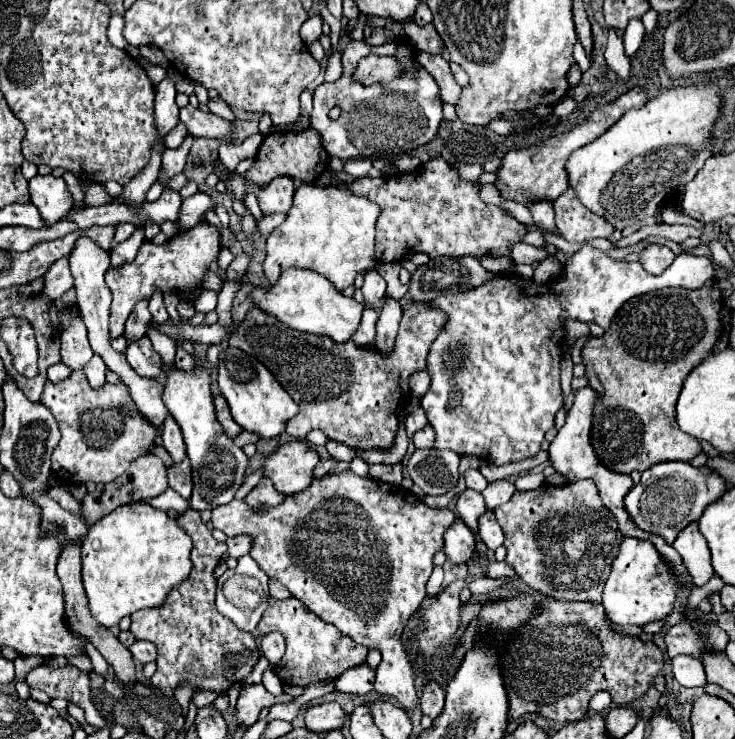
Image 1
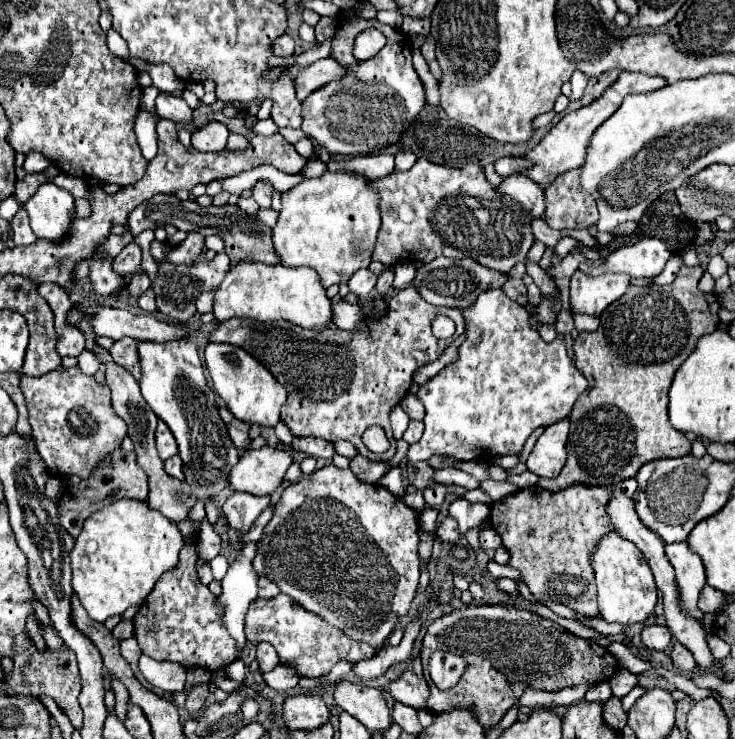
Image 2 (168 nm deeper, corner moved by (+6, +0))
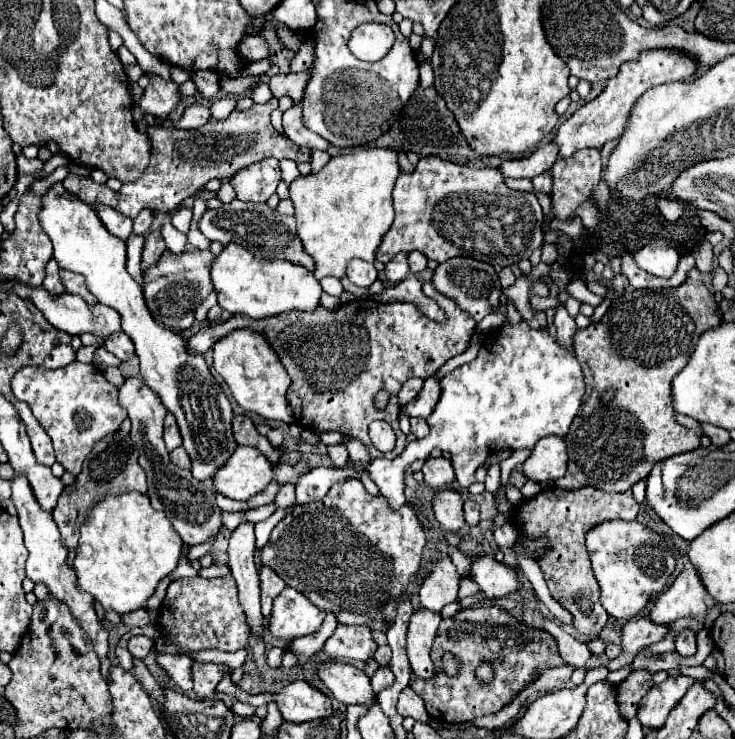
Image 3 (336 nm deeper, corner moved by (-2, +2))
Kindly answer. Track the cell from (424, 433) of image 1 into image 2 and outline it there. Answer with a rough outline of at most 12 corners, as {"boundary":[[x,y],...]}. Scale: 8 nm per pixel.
{"boundary":[[410,422],[404,440],[414,444],[424,430],[422,422]]}

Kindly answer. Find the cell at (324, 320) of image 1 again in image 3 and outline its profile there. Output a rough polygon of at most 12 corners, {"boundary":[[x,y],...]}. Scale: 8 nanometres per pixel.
{"boundary":[[226,246],[212,266],[218,304],[270,318],[314,312],[306,268]]}

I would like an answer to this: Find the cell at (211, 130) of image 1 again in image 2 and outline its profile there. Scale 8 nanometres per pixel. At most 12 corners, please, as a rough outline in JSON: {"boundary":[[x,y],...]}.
{"boundary":[[160,92],[156,114],[174,122],[190,122],[188,104]]}

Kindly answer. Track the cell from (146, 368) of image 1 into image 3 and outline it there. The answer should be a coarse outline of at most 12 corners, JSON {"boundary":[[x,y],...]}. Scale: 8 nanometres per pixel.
{"boundary":[[124,332],[104,338],[104,348],[120,360],[136,356],[134,342]]}

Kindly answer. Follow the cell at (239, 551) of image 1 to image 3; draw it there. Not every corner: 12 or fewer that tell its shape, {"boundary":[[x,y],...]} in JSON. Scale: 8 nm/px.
{"boundary":[[284,484],[276,494],[276,508],[294,504],[294,484]]}

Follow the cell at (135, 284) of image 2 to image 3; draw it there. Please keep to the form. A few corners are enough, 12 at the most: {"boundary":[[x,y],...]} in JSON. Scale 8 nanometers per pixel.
{"boundary":[[160,232],[146,238],[142,270],[152,268],[166,250]]}

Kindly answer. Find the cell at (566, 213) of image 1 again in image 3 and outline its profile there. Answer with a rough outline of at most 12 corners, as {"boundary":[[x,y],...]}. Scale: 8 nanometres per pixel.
{"boundary":[[598,150],[552,166],[556,220],[570,220],[600,184]]}

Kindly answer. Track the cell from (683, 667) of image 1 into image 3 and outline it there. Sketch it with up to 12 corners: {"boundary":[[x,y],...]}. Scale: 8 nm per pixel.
{"boundary":[[680,632],[676,650],[682,656],[696,654],[696,634]]}

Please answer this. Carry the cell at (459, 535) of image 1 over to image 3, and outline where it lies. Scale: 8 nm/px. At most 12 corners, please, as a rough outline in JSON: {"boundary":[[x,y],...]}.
{"boundary":[[456,490],[434,496],[434,516],[446,532],[466,524]]}

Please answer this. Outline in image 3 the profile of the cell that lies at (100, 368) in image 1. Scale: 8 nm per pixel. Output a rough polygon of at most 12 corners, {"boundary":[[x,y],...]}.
{"boundary":[[104,346],[94,352],[94,364],[100,370],[118,366],[114,354],[106,352]]}

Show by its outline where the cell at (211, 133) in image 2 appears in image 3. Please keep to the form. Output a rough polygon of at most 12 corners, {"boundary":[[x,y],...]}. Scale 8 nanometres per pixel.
{"boundary":[[192,104],[176,128],[198,130],[210,122],[210,108]]}

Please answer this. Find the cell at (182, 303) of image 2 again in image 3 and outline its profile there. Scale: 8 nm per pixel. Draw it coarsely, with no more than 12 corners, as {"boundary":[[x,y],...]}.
{"boundary":[[164,250],[144,298],[170,330],[194,324],[216,256]]}

